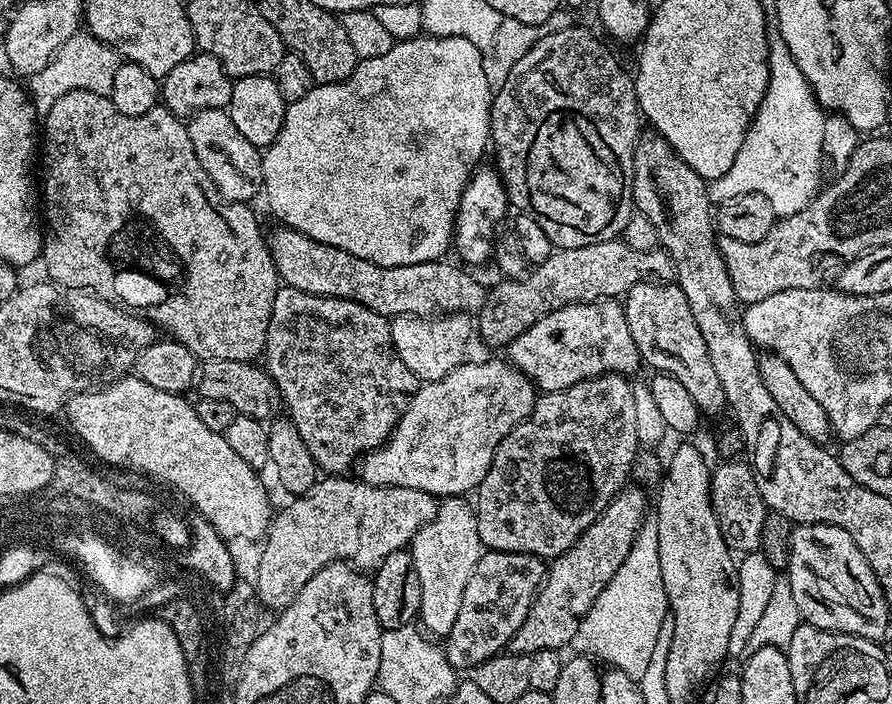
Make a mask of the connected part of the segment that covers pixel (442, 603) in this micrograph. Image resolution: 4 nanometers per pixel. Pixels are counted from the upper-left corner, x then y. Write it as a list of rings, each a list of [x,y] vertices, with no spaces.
[[[449,496],[441,499],[436,505],[436,513],[430,522],[426,522],[416,531],[410,545],[414,570],[418,570],[420,583],[420,614],[419,623],[424,623],[436,638],[447,636],[450,626],[458,618],[458,606],[462,606],[462,594],[466,594],[466,582],[474,574],[474,566],[478,566],[482,555],[482,545],[478,534],[476,513],[467,499],[458,496]]]

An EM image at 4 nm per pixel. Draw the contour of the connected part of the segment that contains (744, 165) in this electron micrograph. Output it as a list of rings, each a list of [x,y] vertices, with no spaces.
[[[779,38],[769,39],[766,94],[746,130],[746,138],[742,142],[742,150],[738,150],[738,158],[734,158],[734,166],[730,166],[722,178],[708,184],[709,200],[719,206],[736,196],[757,192],[770,202],[770,206],[774,206],[777,217],[802,210],[802,206],[810,203],[822,188],[820,160],[825,159],[822,146],[825,117],[786,42]]]

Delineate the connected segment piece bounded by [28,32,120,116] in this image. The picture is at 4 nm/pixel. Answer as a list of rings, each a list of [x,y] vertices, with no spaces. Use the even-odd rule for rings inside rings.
[[[79,32],[71,36],[38,74],[29,77],[29,99],[37,115],[43,116],[48,113],[58,98],[69,93],[70,90],[90,90],[91,93],[109,97],[113,90],[114,74],[117,73],[119,63],[120,58],[116,52],[91,33]]]

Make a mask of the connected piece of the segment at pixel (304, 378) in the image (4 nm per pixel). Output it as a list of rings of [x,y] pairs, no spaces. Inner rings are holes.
[[[281,286],[276,291],[274,306],[270,310],[270,326],[266,334],[262,360],[266,365],[266,371],[272,375],[277,393],[282,397],[283,407],[284,404],[288,407],[288,412],[286,412],[287,419],[291,420],[293,426],[298,430],[302,442],[306,442],[306,450],[310,450],[317,469],[324,474],[347,473],[349,471],[347,468],[352,463],[353,467],[365,454],[381,447],[388,437],[391,436],[392,430],[396,426],[396,421],[400,419],[401,409],[416,393],[418,387],[417,378],[410,370],[410,366],[406,366],[406,362],[402,362],[402,358],[398,358],[396,348],[392,345],[392,326],[389,317],[380,316],[374,310],[370,310],[358,302],[350,302],[346,298],[315,296],[314,294],[306,294],[302,290],[287,286]]]

